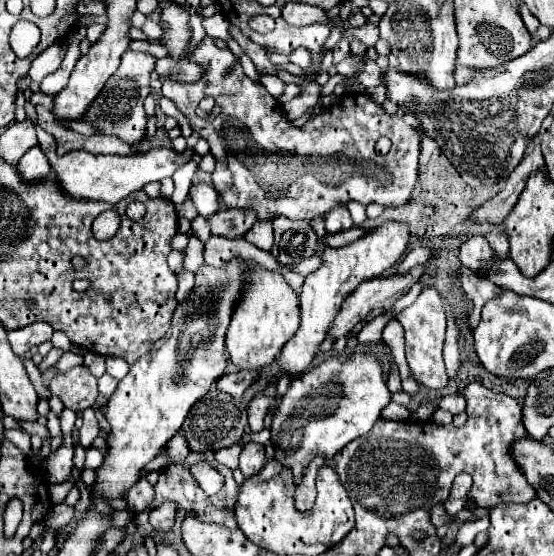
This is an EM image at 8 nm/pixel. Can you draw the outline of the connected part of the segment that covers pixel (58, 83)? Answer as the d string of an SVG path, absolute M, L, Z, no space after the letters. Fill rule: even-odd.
M70 45L62 65L54 73L50 73L48 77L44 77L40 81L40 93L44 93L44 95L56 95L56 93L60 93L68 85L70 73L72 73L72 69L74 69L78 59L80 59L80 49L76 45Z

